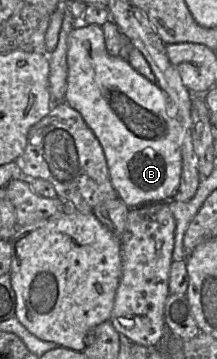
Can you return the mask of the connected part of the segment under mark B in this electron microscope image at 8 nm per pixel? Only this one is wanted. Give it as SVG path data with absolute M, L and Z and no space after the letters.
M77 23L68 38L67 89L64 101L83 117L100 142L111 184L118 197L129 207L167 202L176 192L182 171L181 126L174 118L174 109L157 85L140 75L130 63L120 56L108 54L102 26Z

